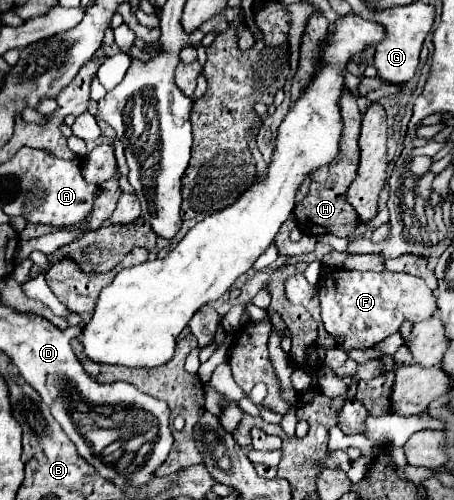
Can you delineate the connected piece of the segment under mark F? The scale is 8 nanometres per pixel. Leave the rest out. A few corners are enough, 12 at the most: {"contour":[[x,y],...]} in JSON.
{"contour":[[335,269],[319,281],[337,345],[371,349],[437,311],[425,279]]}

